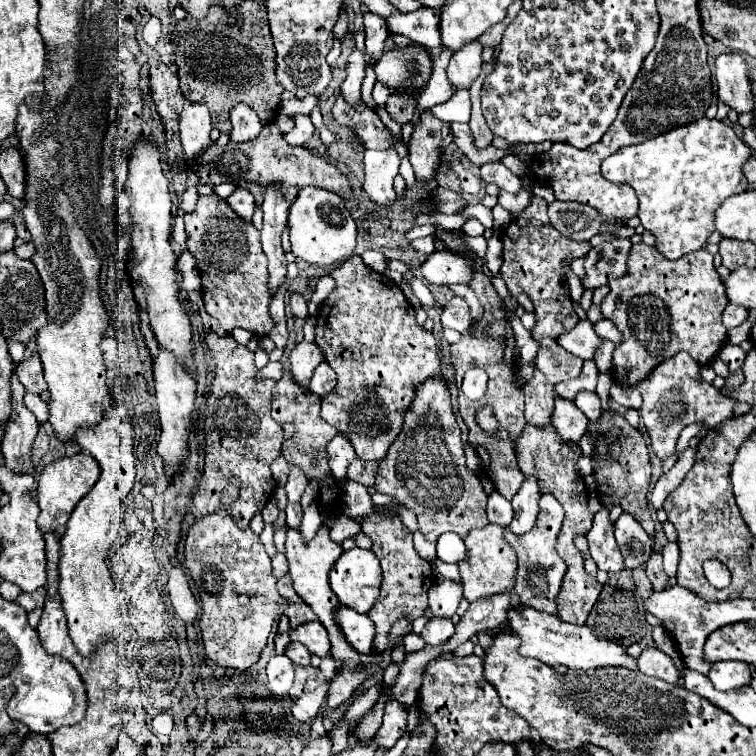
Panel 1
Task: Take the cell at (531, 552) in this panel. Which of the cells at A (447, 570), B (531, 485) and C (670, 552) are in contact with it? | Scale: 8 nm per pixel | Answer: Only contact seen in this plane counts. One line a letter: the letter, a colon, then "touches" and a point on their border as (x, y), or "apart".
A: apart
B: touches (532, 527)
C: apart

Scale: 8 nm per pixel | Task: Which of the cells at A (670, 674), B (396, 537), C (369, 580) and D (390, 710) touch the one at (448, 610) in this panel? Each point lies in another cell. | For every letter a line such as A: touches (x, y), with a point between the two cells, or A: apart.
A: apart
B: touches (428, 591)
C: apart
D: apart

